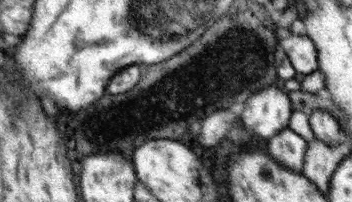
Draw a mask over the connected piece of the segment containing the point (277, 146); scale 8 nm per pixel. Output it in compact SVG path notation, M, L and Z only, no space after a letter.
M283 128L268 139L268 154L281 165L301 172L307 143L291 128Z

